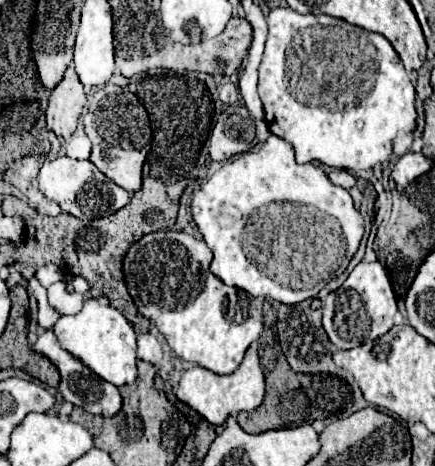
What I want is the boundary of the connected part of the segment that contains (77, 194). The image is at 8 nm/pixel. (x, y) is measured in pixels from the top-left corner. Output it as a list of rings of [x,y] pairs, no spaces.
[[[59,156],[39,170],[39,190],[53,202],[61,206],[65,214],[71,214],[79,220],[95,220],[103,216],[111,216],[121,210],[129,200],[129,192],[111,182],[103,172],[99,172],[89,160],[71,160],[67,156]]]

